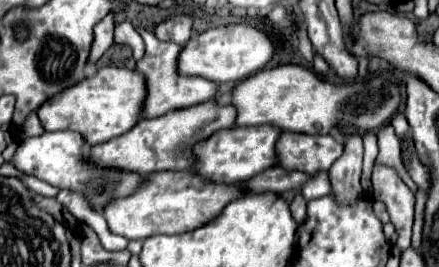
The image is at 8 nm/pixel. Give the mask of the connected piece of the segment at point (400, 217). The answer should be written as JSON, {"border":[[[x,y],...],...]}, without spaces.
{"border":[[[381,164],[373,168],[371,184],[373,184],[373,198],[385,202],[391,222],[395,224],[395,230],[399,234],[395,244],[401,250],[405,250],[407,246],[411,246],[413,204],[415,204],[413,192],[407,188],[405,182],[401,182],[401,178],[393,168],[387,168]]]}

